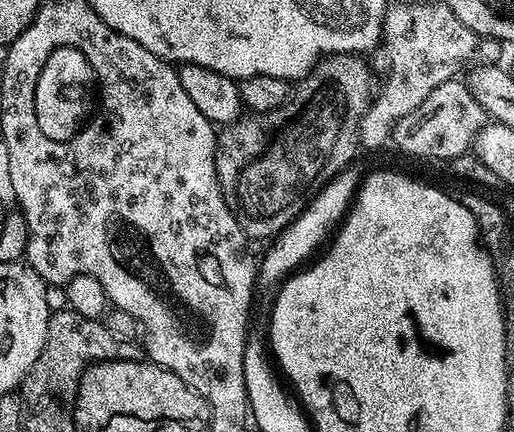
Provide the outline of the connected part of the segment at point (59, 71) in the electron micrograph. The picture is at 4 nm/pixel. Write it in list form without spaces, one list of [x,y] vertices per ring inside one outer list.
[[[74,47],[55,49],[50,59],[46,59],[46,67],[42,67],[42,75],[38,75],[34,95],[36,122],[38,127],[42,127],[42,135],[46,135],[46,139],[69,141],[89,120],[97,101],[96,75],[86,55],[82,55],[82,51]]]

